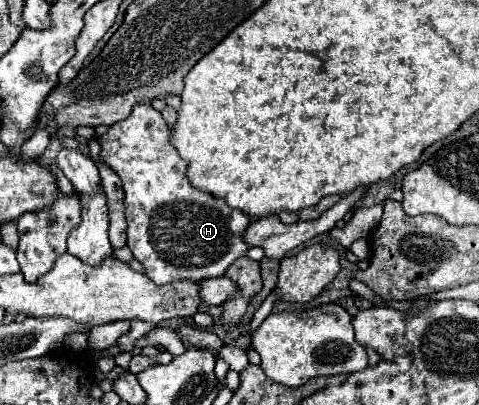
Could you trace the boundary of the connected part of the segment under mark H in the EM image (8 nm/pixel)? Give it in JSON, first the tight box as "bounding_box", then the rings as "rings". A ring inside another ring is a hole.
{"bounding_box":[100,104,250,284],"rings":[[[150,104],[136,106],[130,118],[112,124],[110,130],[100,136],[100,146],[100,156],[104,158],[104,162],[122,178],[128,224],[126,244],[132,250],[134,258],[144,266],[146,276],[150,276],[156,284],[166,284],[174,280],[200,282],[206,278],[220,278],[234,260],[248,252],[246,242],[242,242],[242,230],[246,230],[250,220],[244,212],[226,206],[222,198],[200,192],[188,182],[188,162],[184,162],[178,150],[174,150],[162,114],[156,112]]]}

